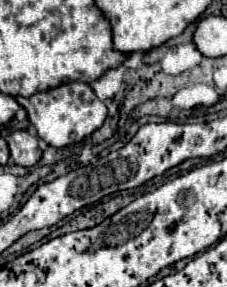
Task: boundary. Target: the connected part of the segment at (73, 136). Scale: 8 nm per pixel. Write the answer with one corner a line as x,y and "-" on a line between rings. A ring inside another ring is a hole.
82,81
64,83
60,87
40,91
30,97
18,97
16,101
26,109
28,119
36,127
38,137
44,139
52,147
66,147
72,143
80,143
84,137
88,137
96,129
100,129
108,115
106,105
96,97
92,87

